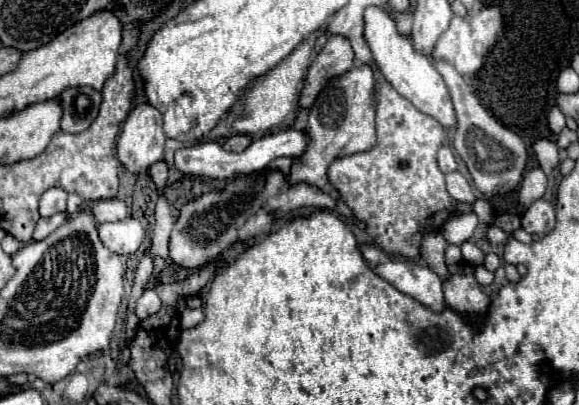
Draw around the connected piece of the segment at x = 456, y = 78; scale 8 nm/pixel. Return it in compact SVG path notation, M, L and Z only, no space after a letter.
M434 62L436 70L442 74L448 92L452 96L452 104L456 110L456 132L454 132L454 152L464 160L468 172L472 174L474 186L484 194L484 198L492 198L494 194L506 194L512 192L520 178L522 172L526 168L526 146L522 142L522 138L504 128L482 104L480 100L470 92L468 84L464 82L464 78L446 62Z

